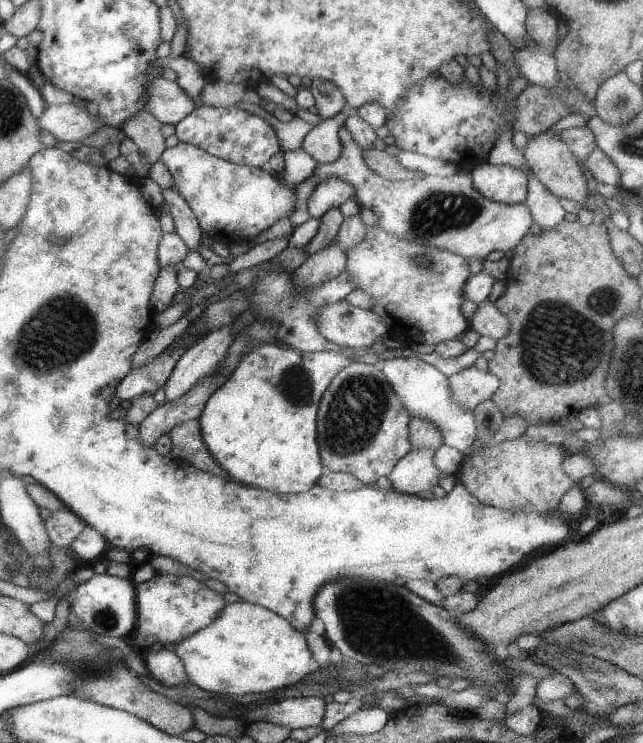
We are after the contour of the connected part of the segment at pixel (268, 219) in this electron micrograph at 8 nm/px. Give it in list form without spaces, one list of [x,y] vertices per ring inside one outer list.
[[[182,141],[172,148],[165,148],[160,160],[170,169],[174,188],[193,209],[201,230],[228,245],[252,241],[282,218],[290,218],[296,210],[296,187],[310,177],[317,165],[316,160],[301,147],[286,152],[282,172],[274,174],[262,167],[237,165]]]

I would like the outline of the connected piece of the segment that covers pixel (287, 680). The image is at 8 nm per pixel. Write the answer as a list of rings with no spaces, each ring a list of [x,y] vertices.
[[[246,601],[226,604],[220,610],[220,616],[214,618],[206,628],[178,642],[171,649],[184,663],[188,681],[202,690],[214,694],[220,693],[226,698],[244,696],[244,694],[264,694],[264,692],[289,687],[308,674],[316,672],[319,667],[308,648],[304,633],[292,627],[286,618],[282,618],[274,611]]]

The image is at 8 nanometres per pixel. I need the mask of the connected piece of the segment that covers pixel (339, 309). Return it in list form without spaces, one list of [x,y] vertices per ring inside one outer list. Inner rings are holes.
[[[345,299],[324,306],[318,312],[316,326],[326,340],[336,342],[343,349],[371,347],[377,341],[382,342],[383,338],[389,334],[386,322],[378,314],[370,309],[353,306]]]

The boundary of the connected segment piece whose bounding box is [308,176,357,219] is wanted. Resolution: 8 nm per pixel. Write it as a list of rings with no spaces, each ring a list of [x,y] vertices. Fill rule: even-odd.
[[[326,178],[318,183],[314,192],[308,198],[308,214],[314,219],[320,219],[331,208],[342,206],[348,198],[357,198],[352,184],[338,178]]]

